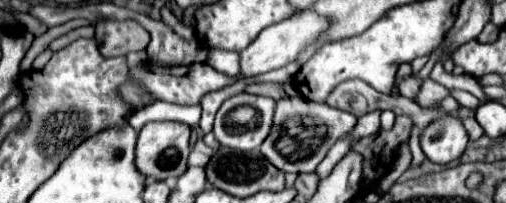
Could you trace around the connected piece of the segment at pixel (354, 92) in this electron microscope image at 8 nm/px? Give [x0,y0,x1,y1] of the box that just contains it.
[325,80,439,128]

